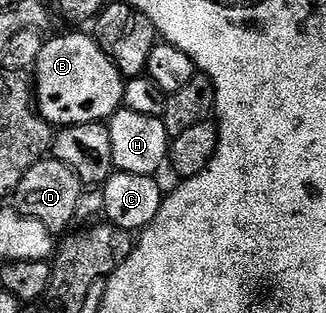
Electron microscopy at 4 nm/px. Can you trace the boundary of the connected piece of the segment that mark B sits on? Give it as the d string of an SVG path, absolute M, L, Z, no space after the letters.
M91 34L88 35L56 35L53 39L48 39L40 47L40 52L36 55L36 83L34 79L34 107L41 119L53 128L61 129L70 126L78 126L83 123L104 123L112 118L117 111L121 110L124 99L125 76L121 75L116 68L116 63L96 43Z

